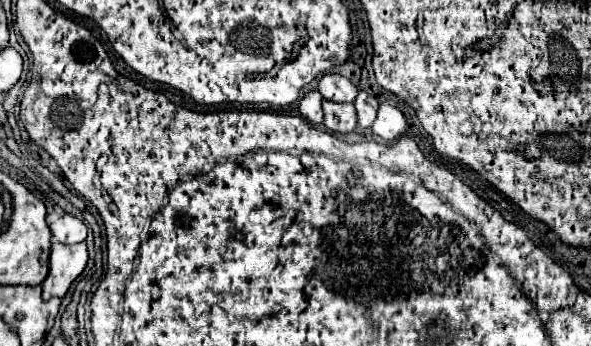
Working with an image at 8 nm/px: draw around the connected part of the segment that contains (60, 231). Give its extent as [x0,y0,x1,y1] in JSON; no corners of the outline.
[50,213,86,243]

